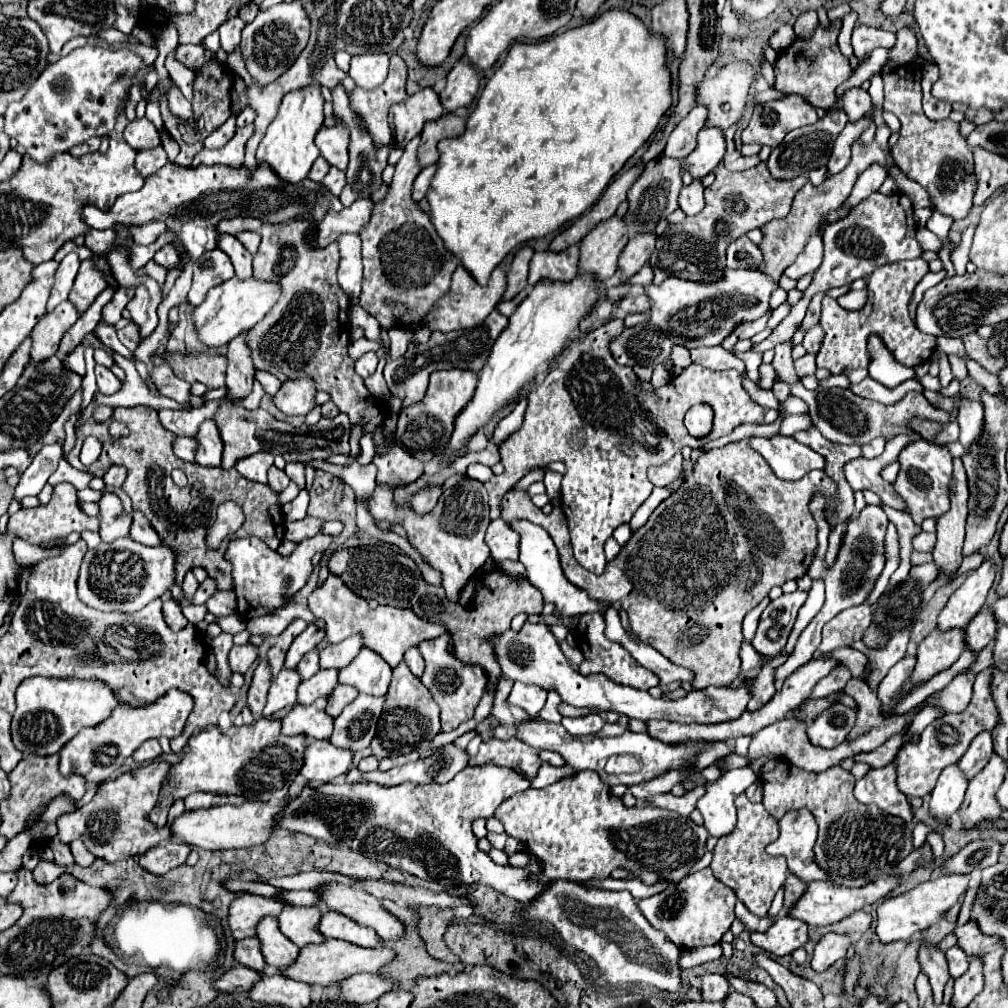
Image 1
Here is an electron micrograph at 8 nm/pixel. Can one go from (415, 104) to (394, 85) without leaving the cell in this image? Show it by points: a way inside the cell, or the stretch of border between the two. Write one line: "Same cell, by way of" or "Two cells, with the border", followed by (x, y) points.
Two cells, with the border (393, 146), (393, 128), (392, 125), (389, 124), (389, 110), (395, 104), (404, 101), (404, 99), (406, 99), (407, 96)

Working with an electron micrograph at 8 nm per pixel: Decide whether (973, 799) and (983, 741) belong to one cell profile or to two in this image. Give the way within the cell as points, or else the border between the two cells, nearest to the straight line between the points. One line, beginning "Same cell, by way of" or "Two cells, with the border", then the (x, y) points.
Two cells, with the border (969, 782), (973, 780), (975, 776), (978, 776), (982, 772), (982, 769), (986, 767), (986, 765), (990, 762), (990, 759), (992, 758), (993, 754)

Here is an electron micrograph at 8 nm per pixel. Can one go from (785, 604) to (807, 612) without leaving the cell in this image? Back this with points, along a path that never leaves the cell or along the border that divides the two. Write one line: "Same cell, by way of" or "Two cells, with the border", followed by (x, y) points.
Two cells, with the border (781, 655), (791, 630), (795, 625), (799, 610), (806, 602), (807, 593)

